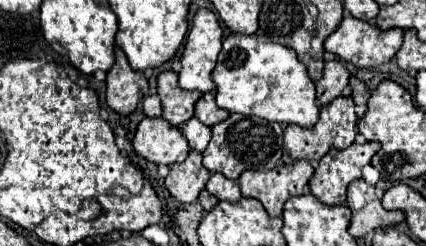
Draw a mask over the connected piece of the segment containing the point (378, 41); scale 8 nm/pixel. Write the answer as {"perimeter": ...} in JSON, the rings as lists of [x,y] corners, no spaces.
{"perimeter":[[[352,16],[344,18],[342,24],[326,38],[324,48],[332,54],[336,54],[340,60],[350,62],[358,68],[372,68],[388,62],[402,46],[402,30],[400,28],[390,28],[390,30],[380,30],[376,24],[370,22],[360,22]]]}

